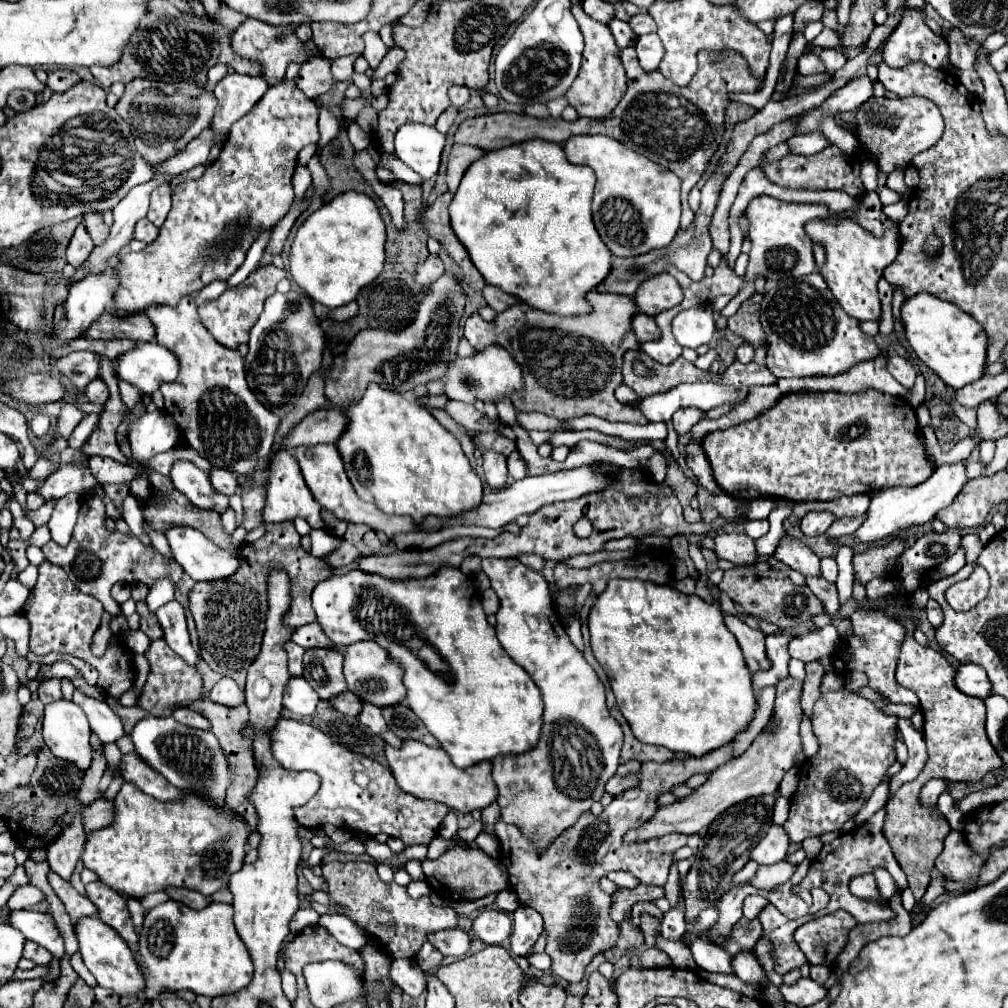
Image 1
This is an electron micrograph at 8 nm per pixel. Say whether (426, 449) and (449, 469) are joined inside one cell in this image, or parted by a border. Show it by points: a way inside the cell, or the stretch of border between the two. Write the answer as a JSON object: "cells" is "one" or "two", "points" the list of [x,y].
{"cells":"one","points":[[439,459]]}

